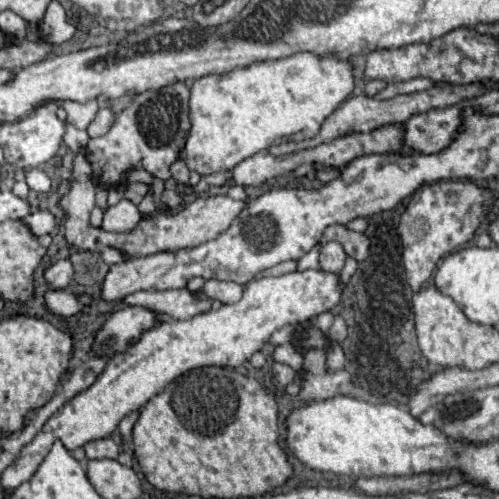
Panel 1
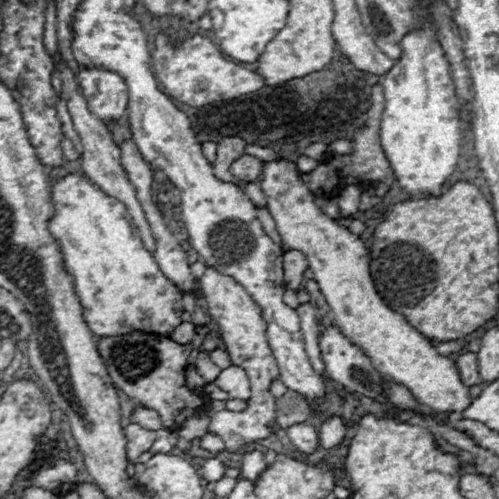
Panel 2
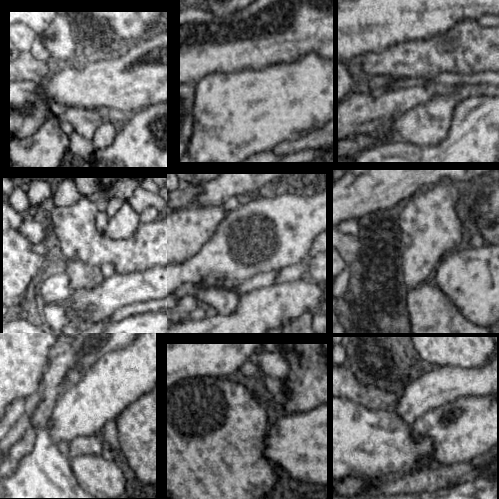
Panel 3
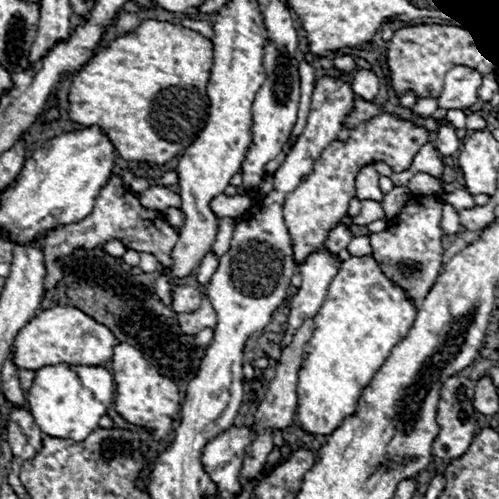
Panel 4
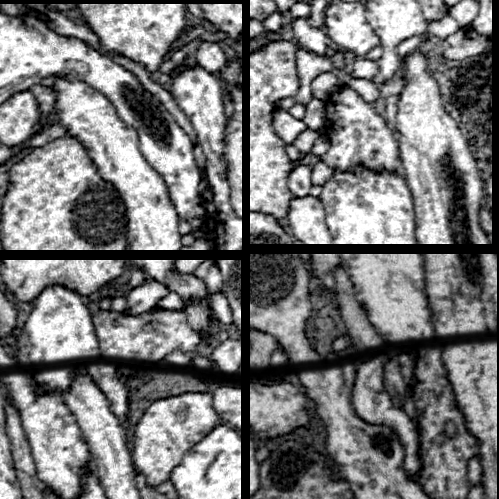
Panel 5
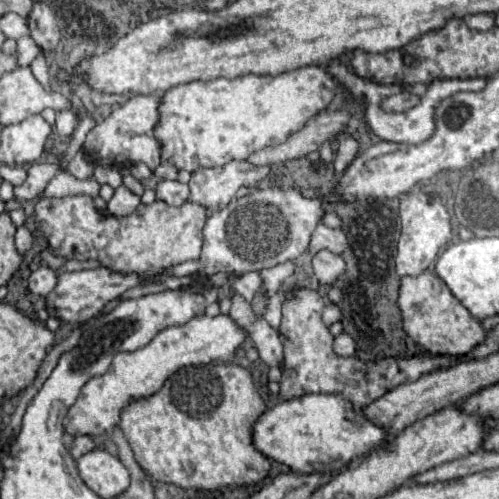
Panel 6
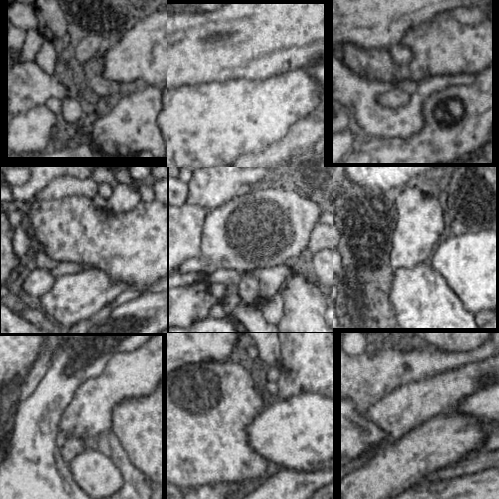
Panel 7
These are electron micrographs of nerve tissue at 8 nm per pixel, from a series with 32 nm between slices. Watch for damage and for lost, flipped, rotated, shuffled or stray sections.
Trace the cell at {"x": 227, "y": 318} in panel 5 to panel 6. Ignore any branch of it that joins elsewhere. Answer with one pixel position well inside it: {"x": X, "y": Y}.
{"x": 272, "y": 279}

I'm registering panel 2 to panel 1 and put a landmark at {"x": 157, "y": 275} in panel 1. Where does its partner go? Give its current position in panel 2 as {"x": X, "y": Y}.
{"x": 288, "y": 337}

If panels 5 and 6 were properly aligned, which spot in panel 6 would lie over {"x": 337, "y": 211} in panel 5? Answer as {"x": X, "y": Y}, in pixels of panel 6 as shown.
{"x": 206, "y": 155}

